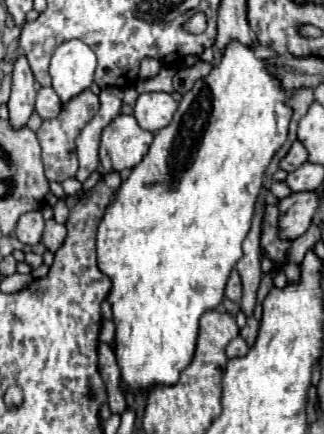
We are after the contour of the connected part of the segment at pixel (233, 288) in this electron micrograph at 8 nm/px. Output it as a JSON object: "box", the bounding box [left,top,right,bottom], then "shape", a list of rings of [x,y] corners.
{"box":[225,269,241,303],"shape":[[[233,269],[231,271],[231,277],[227,281],[227,287],[225,287],[225,297],[239,303],[241,301],[241,279],[239,279],[239,273]]]}

